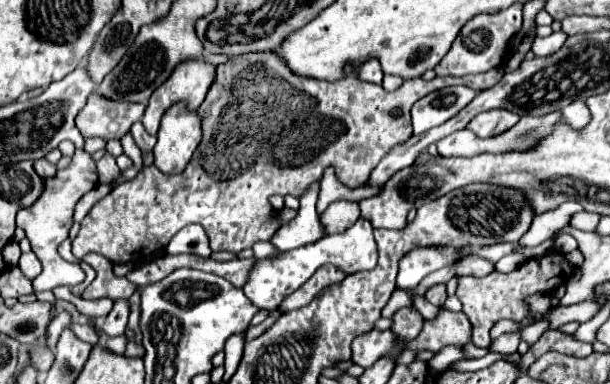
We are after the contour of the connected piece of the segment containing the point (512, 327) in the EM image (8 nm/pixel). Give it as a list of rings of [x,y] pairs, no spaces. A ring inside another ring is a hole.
[[[496,321],[496,323],[494,323],[494,327],[490,329],[490,337],[492,337],[492,339],[496,339],[496,337],[500,337],[502,333],[516,331],[516,327],[518,327],[518,323],[514,323],[514,321]]]

